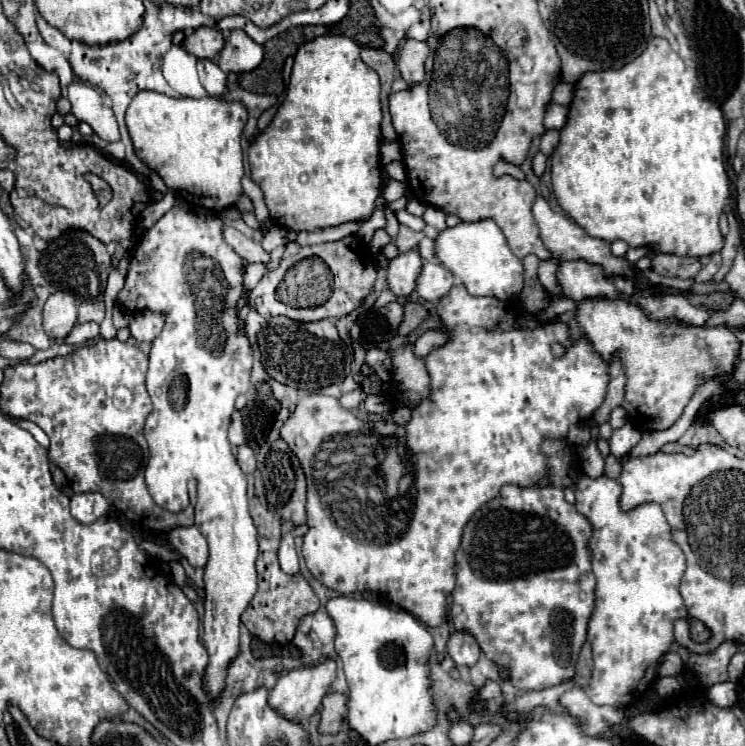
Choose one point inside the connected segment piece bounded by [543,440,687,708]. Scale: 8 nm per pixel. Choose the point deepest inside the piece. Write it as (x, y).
(638, 567)

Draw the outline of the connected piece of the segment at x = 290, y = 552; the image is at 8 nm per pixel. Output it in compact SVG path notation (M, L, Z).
M295 526L293 532L289 532L287 536L283 536L281 540L281 548L279 548L279 564L281 564L281 570L285 574L297 574L299 572L299 558L297 558L297 552L295 552L295 544L293 544L293 538L295 536L303 536L307 532L307 526Z

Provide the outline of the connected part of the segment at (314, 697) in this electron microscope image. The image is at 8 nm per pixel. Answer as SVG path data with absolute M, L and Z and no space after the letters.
M323 658L319 664L313 664L313 666L299 666L277 680L275 688L269 694L269 704L281 716L287 716L289 720L305 724L313 716L313 712L321 706L321 700L329 692L329 686L333 684L335 674L337 674L337 664L331 658Z

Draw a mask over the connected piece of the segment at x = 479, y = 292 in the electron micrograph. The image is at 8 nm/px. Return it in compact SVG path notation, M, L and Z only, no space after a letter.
M493 220L459 222L453 228L439 232L435 240L435 254L439 262L449 268L473 296L493 296L509 300L519 296L523 288L523 264L511 252L501 228Z

